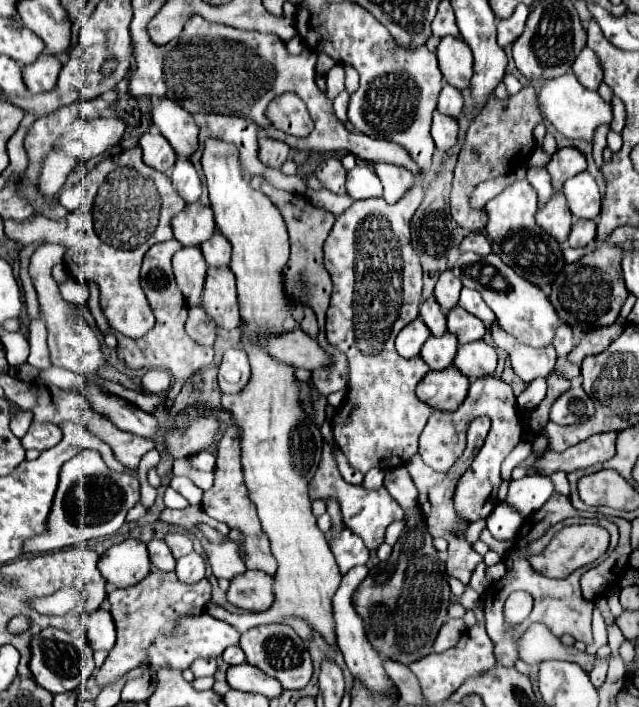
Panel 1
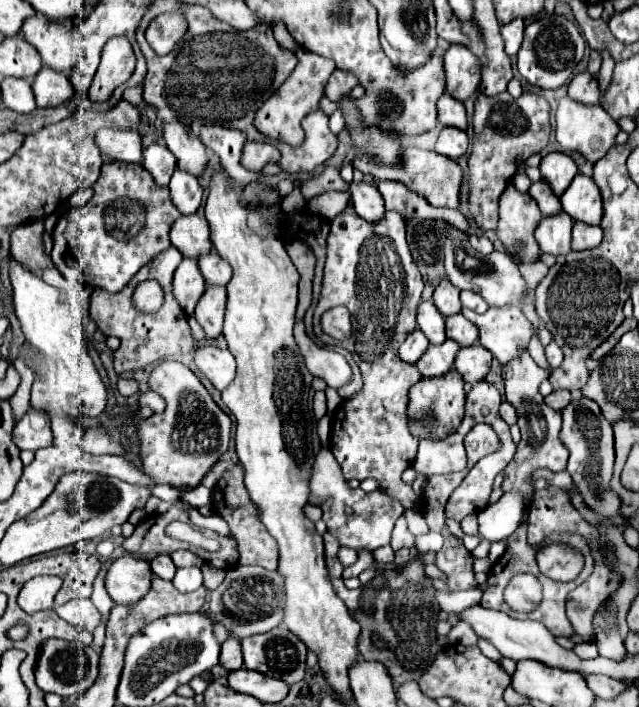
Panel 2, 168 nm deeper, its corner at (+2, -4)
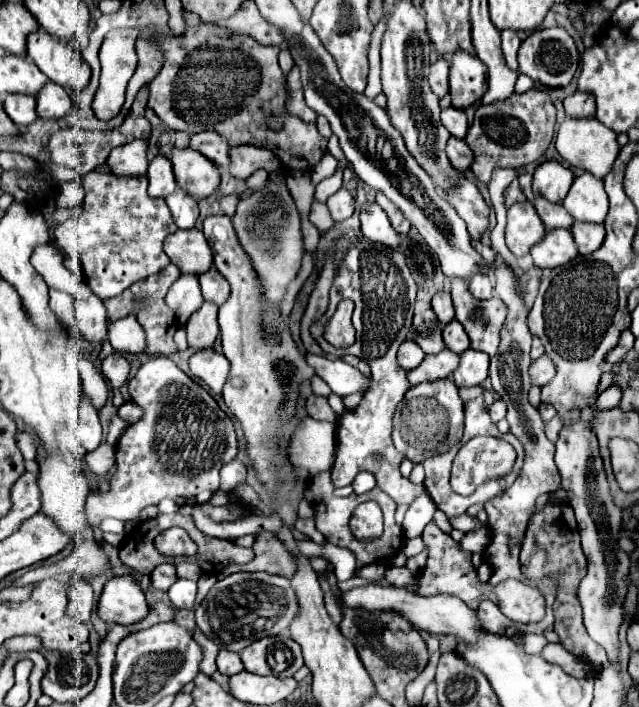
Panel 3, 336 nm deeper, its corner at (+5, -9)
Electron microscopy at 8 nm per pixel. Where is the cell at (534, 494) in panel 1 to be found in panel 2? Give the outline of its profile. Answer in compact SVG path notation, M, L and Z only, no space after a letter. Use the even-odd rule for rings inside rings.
M505 492L495 504L479 512L479 534L489 542L509 538L523 520L525 504L527 498L523 496L523 492Z

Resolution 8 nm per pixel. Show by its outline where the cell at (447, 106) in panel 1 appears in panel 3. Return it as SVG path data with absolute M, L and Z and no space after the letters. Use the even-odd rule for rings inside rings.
M446 107L446 109L442 111L442 125L450 131L452 137L456 137L456 139L464 139L464 137L466 137L468 121L466 121L466 115L464 115L462 109Z

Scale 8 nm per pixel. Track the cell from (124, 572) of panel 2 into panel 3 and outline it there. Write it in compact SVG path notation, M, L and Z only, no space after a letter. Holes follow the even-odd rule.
M122 575L104 585L96 613L110 625L134 625L148 615L148 603L138 583L130 575Z

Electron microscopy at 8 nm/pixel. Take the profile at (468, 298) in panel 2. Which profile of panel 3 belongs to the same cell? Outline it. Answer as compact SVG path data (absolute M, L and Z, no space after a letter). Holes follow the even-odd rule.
M476 273L470 279L470 291L472 291L472 295L476 295L476 299L490 299L492 297L492 289L494 289L494 283L492 283L490 275Z

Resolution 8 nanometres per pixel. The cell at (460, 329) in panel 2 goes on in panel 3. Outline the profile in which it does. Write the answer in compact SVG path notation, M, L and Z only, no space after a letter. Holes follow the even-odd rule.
M456 319L444 327L442 337L444 337L446 347L448 347L450 351L458 353L458 355L470 347L470 339L468 339L468 335L466 335L464 327L462 327Z

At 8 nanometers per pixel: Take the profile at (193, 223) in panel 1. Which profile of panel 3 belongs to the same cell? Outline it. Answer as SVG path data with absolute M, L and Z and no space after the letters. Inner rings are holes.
M178 229L164 241L164 251L180 273L202 275L212 267L212 251L202 231Z

